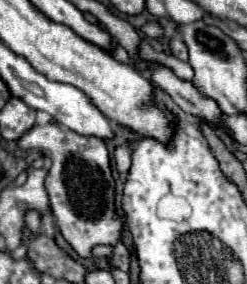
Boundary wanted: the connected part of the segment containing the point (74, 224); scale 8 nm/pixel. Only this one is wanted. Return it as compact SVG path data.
M45 124L33 126L25 132L19 138L19 148L49 152L51 168L47 172L45 186L51 210L61 234L81 258L91 258L93 248L99 244L115 246L121 240L127 218L119 216L115 210L115 180L111 176L109 154L103 140L79 136L77 132L63 130L57 124Z

